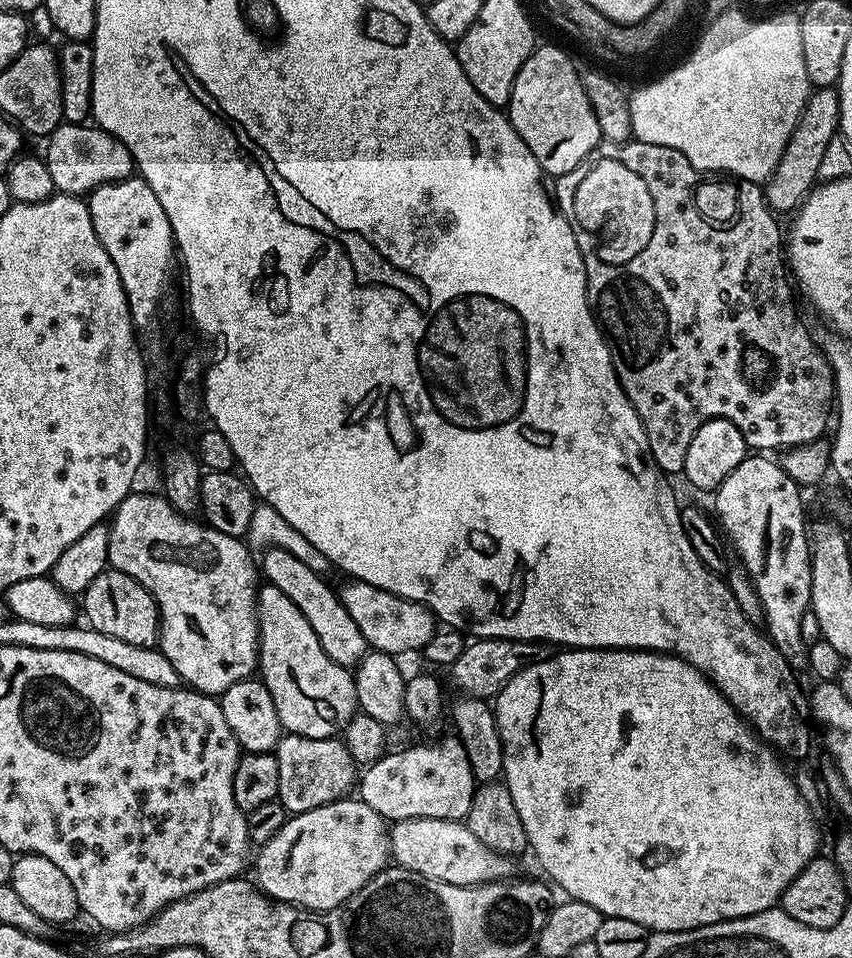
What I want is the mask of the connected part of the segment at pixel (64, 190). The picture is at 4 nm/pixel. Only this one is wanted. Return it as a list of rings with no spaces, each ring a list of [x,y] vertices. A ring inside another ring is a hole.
[[[61,122],[52,131],[52,135],[47,137],[46,144],[48,149],[42,152],[42,158],[48,163],[50,178],[54,178],[57,193],[80,196],[91,193],[99,184],[124,180],[133,175],[134,161],[128,147],[122,141],[114,139],[109,132],[103,132],[87,123]]]

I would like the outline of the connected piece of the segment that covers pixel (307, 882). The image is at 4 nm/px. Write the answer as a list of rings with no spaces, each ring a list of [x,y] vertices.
[[[341,798],[314,810],[289,815],[278,834],[257,851],[260,853],[256,856],[254,883],[271,900],[296,904],[310,912],[325,912],[353,896],[359,888],[366,886],[371,876],[389,863],[388,834],[386,821],[359,798]]]

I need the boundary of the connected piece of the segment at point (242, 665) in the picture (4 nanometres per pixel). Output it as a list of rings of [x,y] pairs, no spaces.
[[[133,491],[110,516],[108,562],[111,567],[130,574],[130,578],[146,586],[154,598],[160,611],[158,647],[162,654],[166,654],[166,658],[170,658],[170,666],[178,670],[181,681],[189,689],[216,698],[234,686],[234,682],[249,679],[258,668],[258,568],[252,565],[253,553],[241,537],[219,532],[197,520],[174,510],[174,506],[163,495],[151,496],[148,492]]]

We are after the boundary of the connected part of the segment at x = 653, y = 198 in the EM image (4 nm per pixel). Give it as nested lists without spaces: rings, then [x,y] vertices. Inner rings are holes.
[[[633,138],[623,144],[601,142],[596,149],[590,150],[590,154],[585,160],[578,162],[578,166],[574,166],[574,170],[559,177],[555,184],[555,203],[566,218],[568,225],[574,230],[580,253],[584,259],[584,269],[588,279],[588,304],[592,308],[592,315],[595,316],[596,323],[600,326],[600,333],[603,334],[606,346],[610,350],[612,365],[616,376],[620,379],[622,390],[626,394],[626,398],[630,398],[630,402],[646,430],[648,453],[652,455],[661,472],[665,474],[683,473],[686,446],[690,446],[690,438],[694,438],[698,426],[702,426],[714,418],[734,422],[734,426],[738,426],[738,430],[742,430],[744,441],[752,450],[768,450],[764,448],[787,450],[798,444],[819,441],[823,437],[820,435],[823,434],[827,424],[829,427],[830,409],[834,404],[832,368],[828,365],[828,359],[825,358],[824,353],[817,346],[813,333],[811,331],[808,333],[804,329],[803,322],[796,317],[796,308],[792,305],[792,292],[788,289],[787,282],[784,281],[786,268],[782,263],[782,228],[776,225],[777,217],[768,207],[768,202],[764,199],[764,189],[759,183],[735,178],[713,178],[711,175],[699,172],[678,150],[657,144],[647,144]],[[596,156],[604,160],[618,158],[618,162],[626,162],[630,168],[634,168],[634,172],[642,178],[642,182],[646,184],[646,188],[650,192],[650,204],[652,204],[650,235],[643,237],[644,245],[629,260],[620,260],[617,264],[611,264],[599,248],[606,242],[605,235],[600,232],[600,224],[606,224],[606,214],[610,214],[610,206],[602,207],[600,200],[602,202],[610,201],[612,186],[618,186],[618,190],[628,190],[626,186],[628,186],[630,174],[592,174],[594,178],[588,178],[590,170],[592,170],[590,166],[594,164]]]

